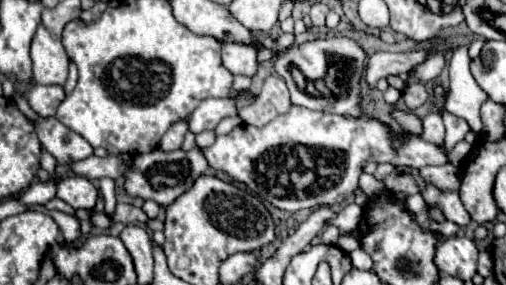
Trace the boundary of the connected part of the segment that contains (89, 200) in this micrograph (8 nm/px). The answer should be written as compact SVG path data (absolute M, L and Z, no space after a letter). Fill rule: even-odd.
M68 176L57 186L56 196L68 202L72 208L84 208L94 210L94 204L98 200L98 190L94 184L84 176Z

